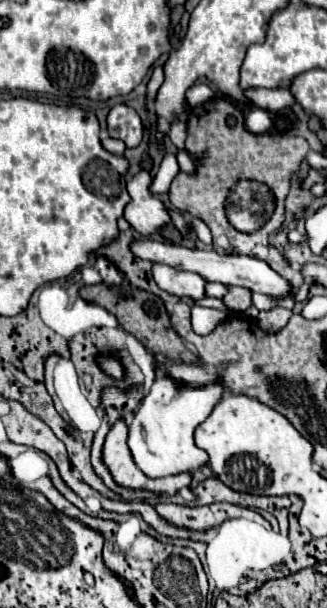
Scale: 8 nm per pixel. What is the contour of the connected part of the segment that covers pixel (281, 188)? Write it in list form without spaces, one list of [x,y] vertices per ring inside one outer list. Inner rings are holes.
[[[212,98],[210,102],[204,102],[190,112],[186,150],[190,154],[204,154],[204,162],[198,164],[196,176],[188,176],[184,172],[176,176],[170,188],[170,202],[178,210],[200,218],[210,228],[216,250],[222,250],[224,254],[246,254],[266,260],[280,276],[286,276],[286,280],[294,280],[296,292],[302,286],[304,278],[284,260],[284,254],[278,248],[272,246],[270,252],[268,236],[274,234],[286,220],[286,196],[292,178],[296,176],[306,152],[310,150],[308,142],[298,136],[252,134],[246,130],[244,114],[236,104],[232,104],[230,100]],[[242,176],[250,176],[252,180],[266,180],[266,184],[270,184],[270,188],[274,188],[274,194],[278,196],[278,212],[274,212],[274,220],[270,220],[270,224],[266,224],[262,232],[254,232],[254,236],[242,236],[242,232],[234,232],[234,228],[226,224],[226,216],[222,216],[222,200],[226,200],[226,192],[230,190],[230,184],[234,184],[234,180],[240,180]]]

